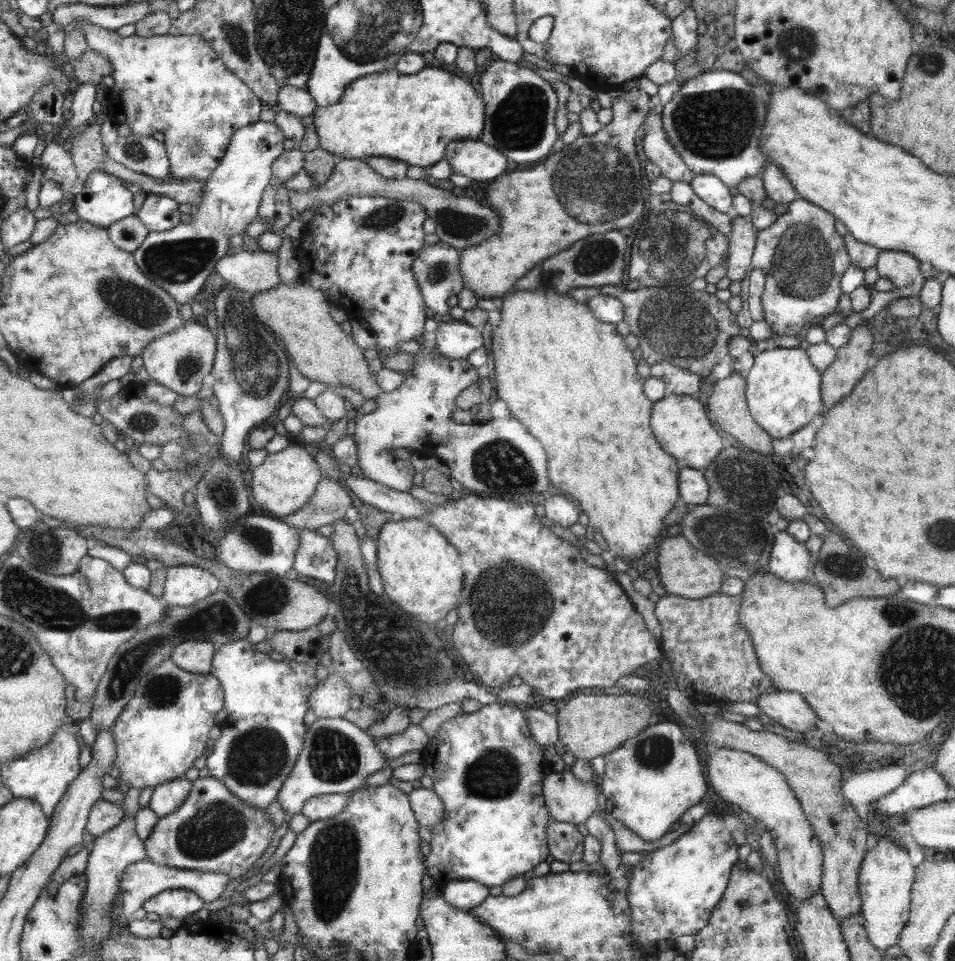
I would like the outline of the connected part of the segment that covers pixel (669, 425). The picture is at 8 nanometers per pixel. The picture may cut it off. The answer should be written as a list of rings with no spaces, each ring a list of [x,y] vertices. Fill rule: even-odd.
[[[666,394],[654,403],[655,410],[651,410],[651,430],[655,430],[655,438],[659,438],[659,446],[663,446],[667,454],[676,458],[679,467],[689,467],[702,472],[721,450],[721,438],[711,428],[705,410],[701,406],[701,399]]]

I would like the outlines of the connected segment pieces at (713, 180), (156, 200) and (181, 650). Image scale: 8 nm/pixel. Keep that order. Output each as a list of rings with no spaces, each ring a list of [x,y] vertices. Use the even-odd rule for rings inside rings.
[[[699,173],[694,175],[689,184],[694,193],[710,207],[722,211],[723,214],[729,212],[732,205],[731,194],[727,192],[727,185],[716,176],[709,173]]]
[[[146,194],[146,199],[135,216],[149,233],[165,232],[180,224],[177,202],[167,195]]]
[[[188,640],[175,646],[169,659],[184,671],[205,674],[209,673],[213,658],[213,644],[211,642]]]

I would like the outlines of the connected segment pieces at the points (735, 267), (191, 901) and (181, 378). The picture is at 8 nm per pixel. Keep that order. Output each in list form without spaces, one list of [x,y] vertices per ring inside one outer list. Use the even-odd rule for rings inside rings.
[[[732,215],[730,233],[726,235],[730,248],[726,254],[726,276],[729,280],[741,280],[749,270],[751,252],[754,252],[756,234],[759,231],[754,223],[745,217]]]
[[[167,889],[145,900],[142,908],[145,913],[156,914],[160,920],[175,918],[183,921],[205,908],[205,902],[194,892],[185,889]]]
[[[195,318],[188,320],[177,331],[152,341],[143,349],[140,357],[149,379],[179,396],[193,397],[199,392],[201,380],[212,370],[215,352],[216,341],[213,332],[209,331],[201,320]]]

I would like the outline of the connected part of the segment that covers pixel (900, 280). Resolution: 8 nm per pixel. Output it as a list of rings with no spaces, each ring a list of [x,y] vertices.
[[[894,250],[879,251],[874,267],[880,277],[888,278],[894,284],[891,290],[908,287],[919,274],[913,255]]]

